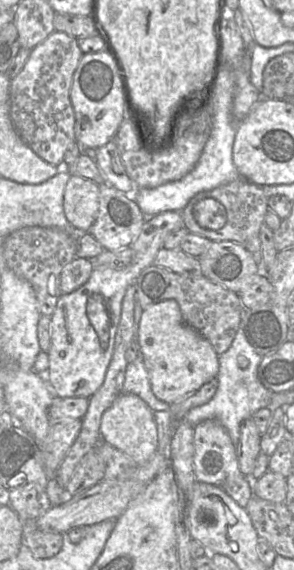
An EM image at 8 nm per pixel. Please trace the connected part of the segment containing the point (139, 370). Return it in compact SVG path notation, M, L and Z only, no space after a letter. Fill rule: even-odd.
M139 350L137 358L127 364L123 392L136 394L147 403L153 412L166 411L170 408L170 404L161 401L154 395L141 350Z

